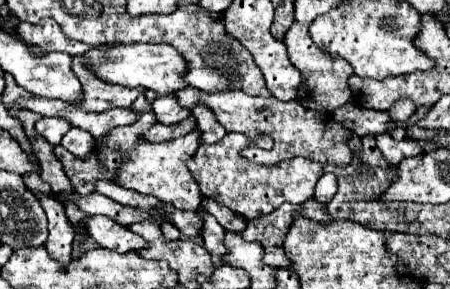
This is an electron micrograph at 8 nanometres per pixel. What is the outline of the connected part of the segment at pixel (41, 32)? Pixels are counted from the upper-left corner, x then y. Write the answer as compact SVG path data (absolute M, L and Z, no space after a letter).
M41 20L39 24L33 24L33 26L21 22L17 32L27 44L47 48L49 52L59 50L59 52L67 52L67 54L75 56L75 54L85 54L85 52L91 50L91 46L63 36L63 30L53 20Z

